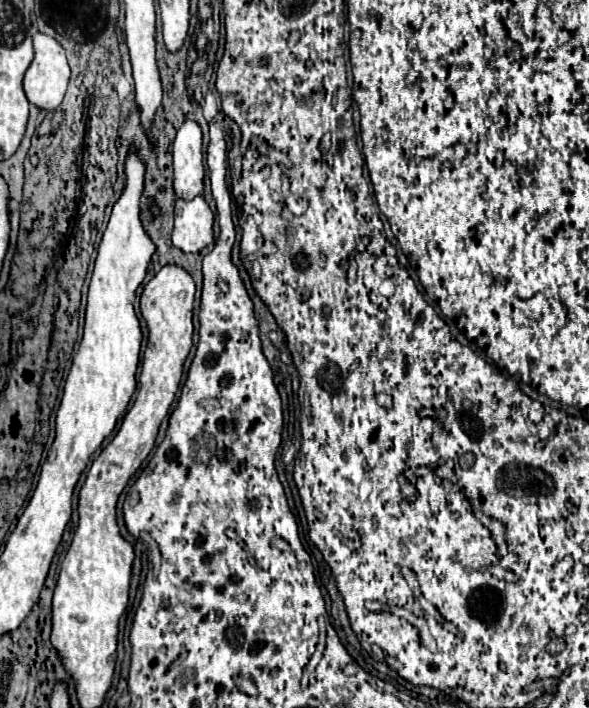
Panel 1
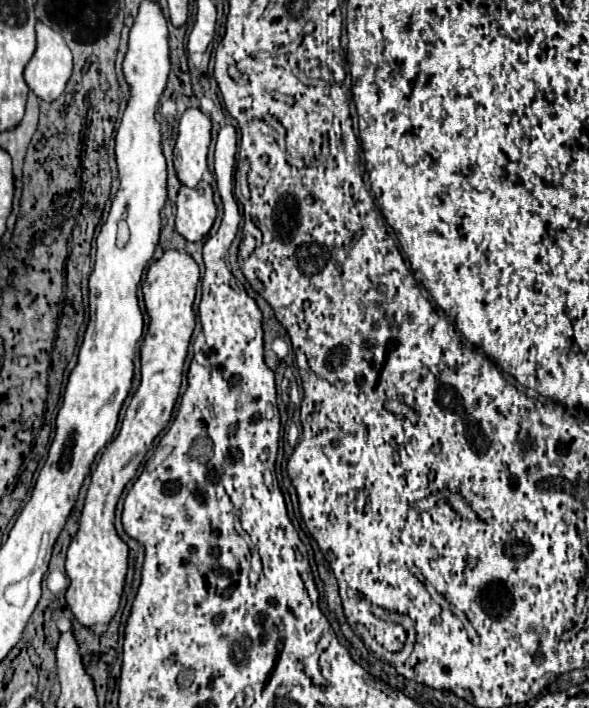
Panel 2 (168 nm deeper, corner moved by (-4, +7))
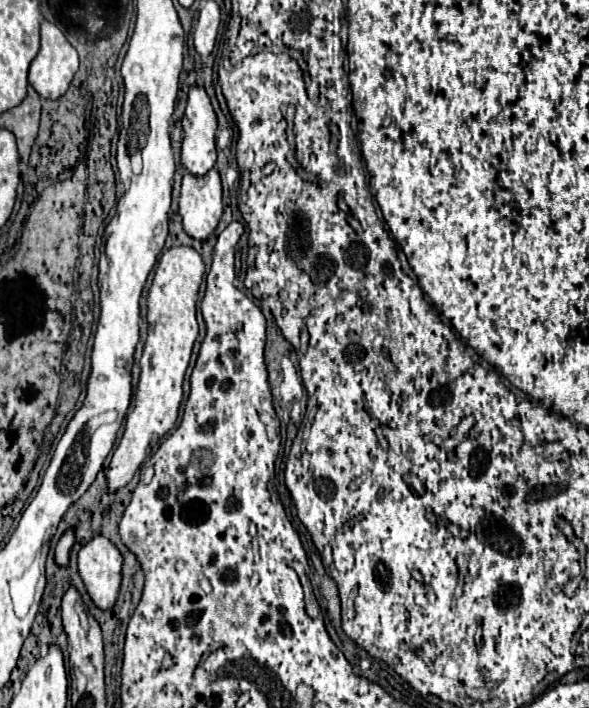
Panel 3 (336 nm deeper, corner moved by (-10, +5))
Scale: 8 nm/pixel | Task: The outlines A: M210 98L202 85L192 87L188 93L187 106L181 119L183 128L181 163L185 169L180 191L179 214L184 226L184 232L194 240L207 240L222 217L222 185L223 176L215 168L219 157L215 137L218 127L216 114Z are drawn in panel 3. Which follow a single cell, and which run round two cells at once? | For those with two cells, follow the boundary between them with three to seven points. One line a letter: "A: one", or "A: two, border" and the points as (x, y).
A: two, border (214, 167), (212, 166), (201, 176), (194, 176), (186, 172)

